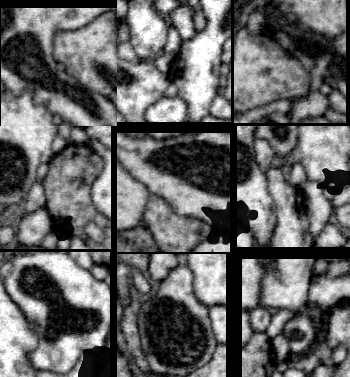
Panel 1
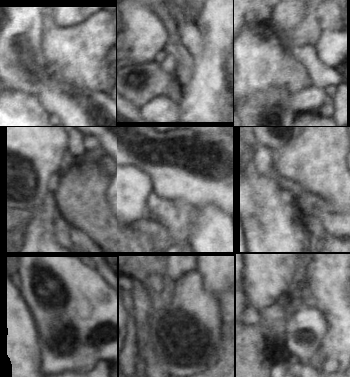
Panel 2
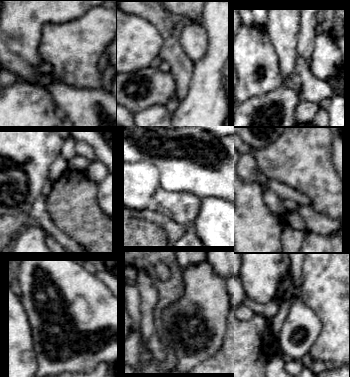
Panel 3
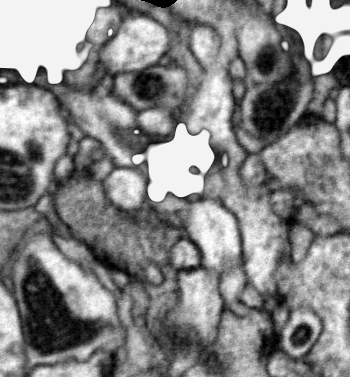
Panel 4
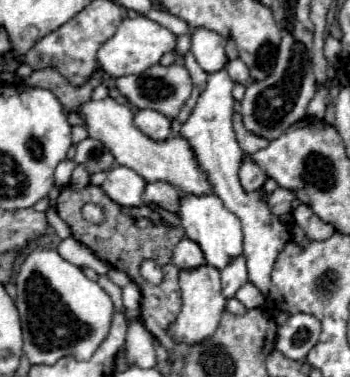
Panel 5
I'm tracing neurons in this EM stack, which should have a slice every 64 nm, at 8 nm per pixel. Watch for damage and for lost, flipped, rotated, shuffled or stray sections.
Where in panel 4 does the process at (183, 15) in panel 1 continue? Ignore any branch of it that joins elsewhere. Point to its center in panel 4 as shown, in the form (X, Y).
(204, 42)

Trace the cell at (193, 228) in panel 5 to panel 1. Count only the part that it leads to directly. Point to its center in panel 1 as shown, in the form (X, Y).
(217, 258)

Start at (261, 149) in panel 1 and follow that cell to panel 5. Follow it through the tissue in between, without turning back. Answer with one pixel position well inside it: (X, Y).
(252, 176)

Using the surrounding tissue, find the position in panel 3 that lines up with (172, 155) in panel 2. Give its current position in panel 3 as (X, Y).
(180, 152)

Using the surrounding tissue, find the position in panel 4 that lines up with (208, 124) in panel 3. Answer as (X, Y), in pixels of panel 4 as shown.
(214, 123)

